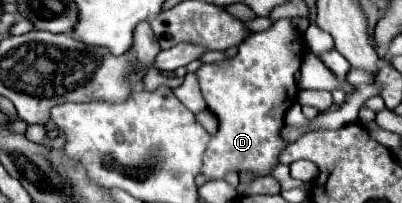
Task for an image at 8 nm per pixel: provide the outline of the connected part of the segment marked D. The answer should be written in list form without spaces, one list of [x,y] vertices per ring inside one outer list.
[[[279,19],[267,31],[251,33],[247,37],[247,41],[239,45],[239,53],[233,59],[223,61],[223,63],[203,65],[197,71],[203,99],[209,107],[209,111],[219,119],[219,131],[211,137],[207,151],[203,155],[201,175],[207,177],[207,181],[223,179],[231,171],[235,171],[237,175],[247,173],[253,179],[257,179],[257,177],[269,175],[271,169],[279,165],[279,155],[289,145],[289,141],[285,141],[281,137],[281,131],[285,125],[283,123],[285,111],[297,101],[295,73],[301,69],[301,61],[305,55],[303,47],[305,47],[305,39],[301,33],[297,33],[293,21]]]

